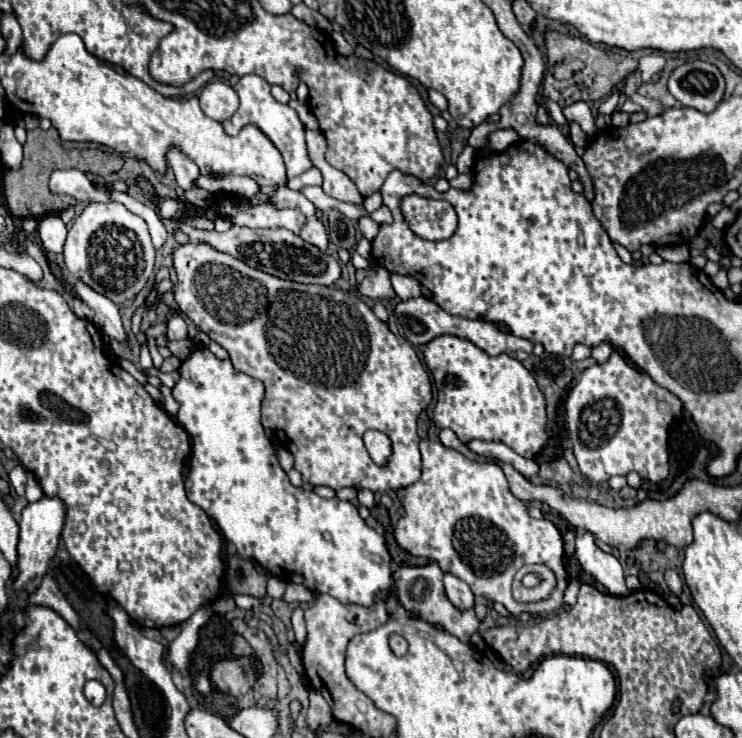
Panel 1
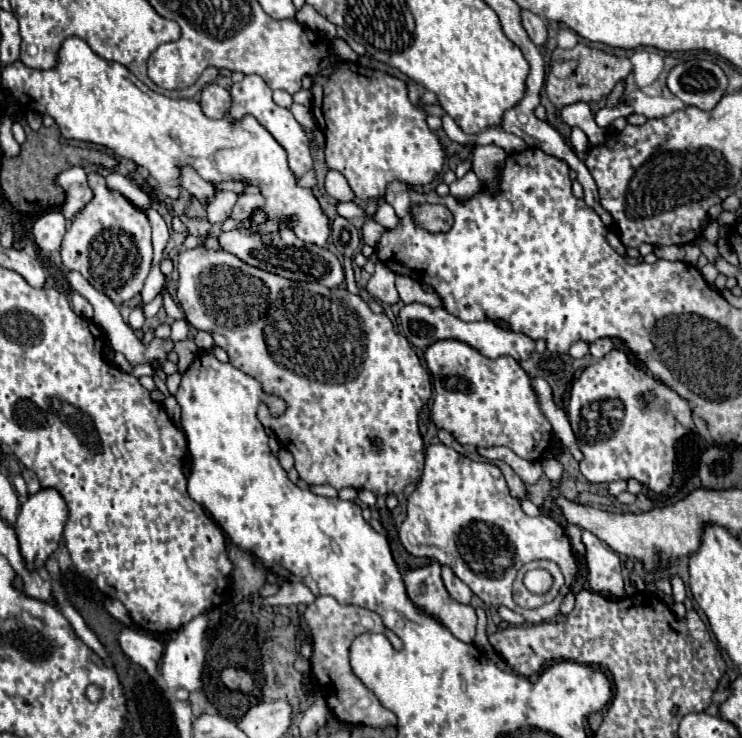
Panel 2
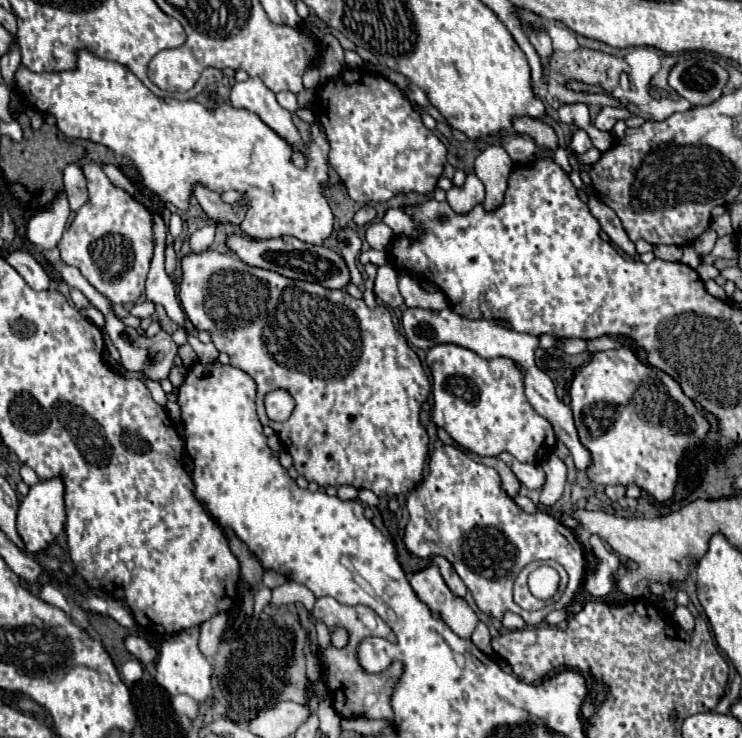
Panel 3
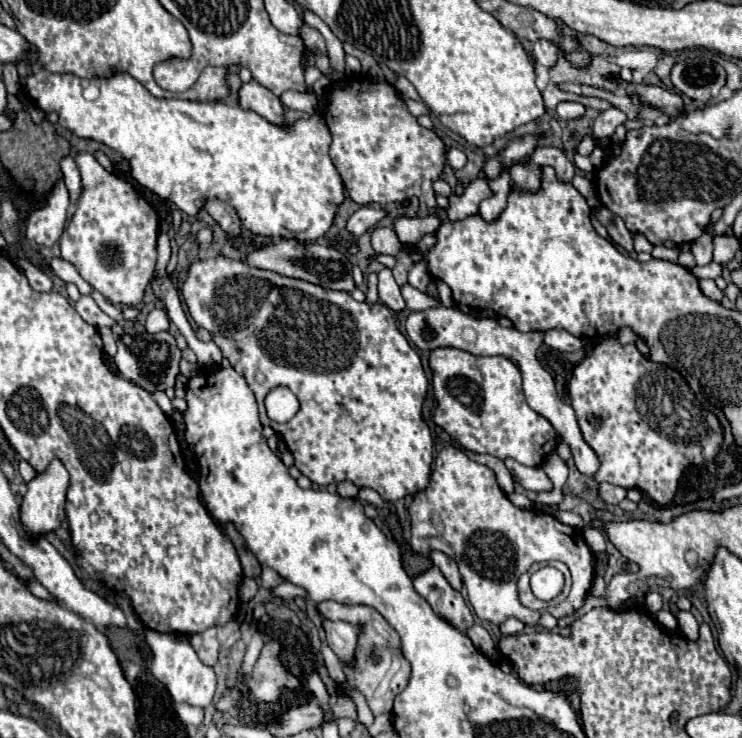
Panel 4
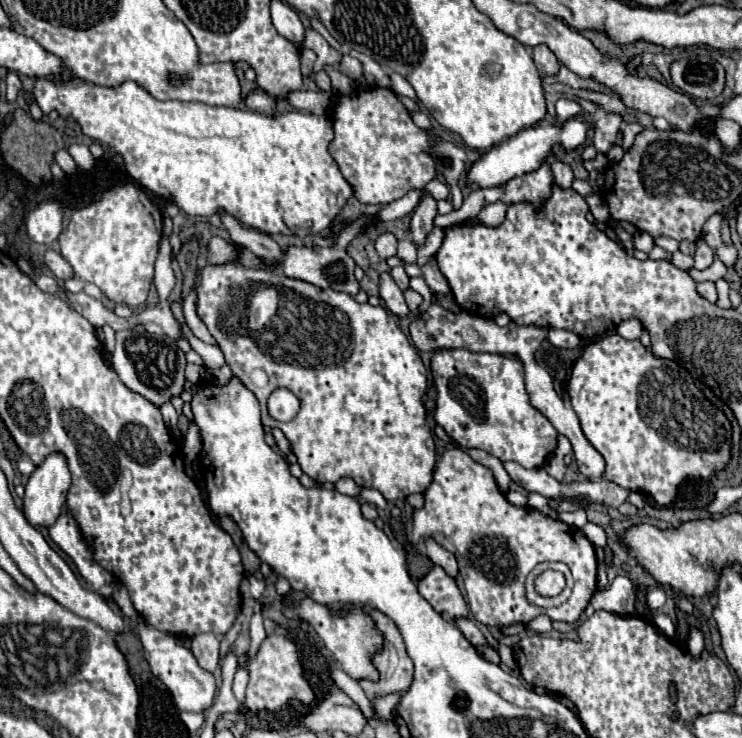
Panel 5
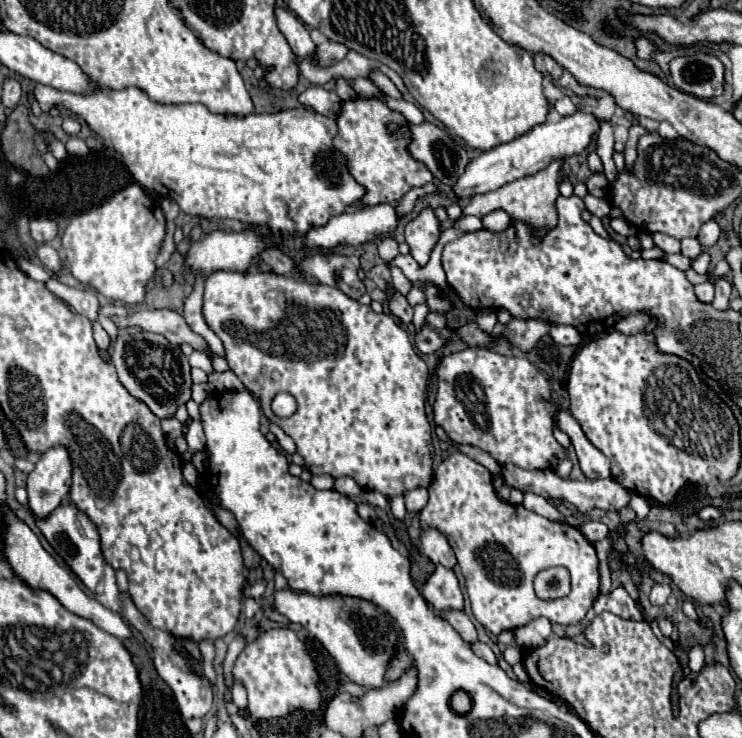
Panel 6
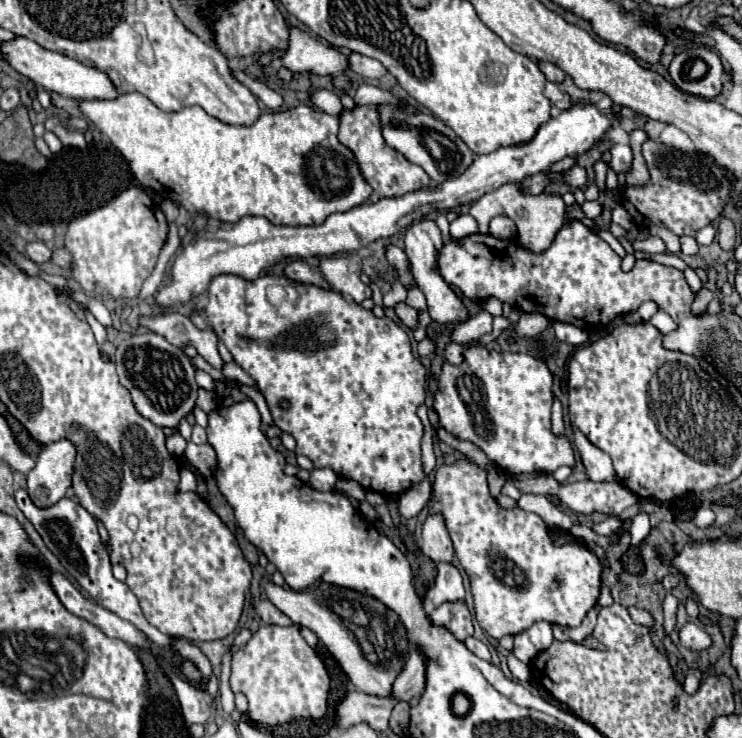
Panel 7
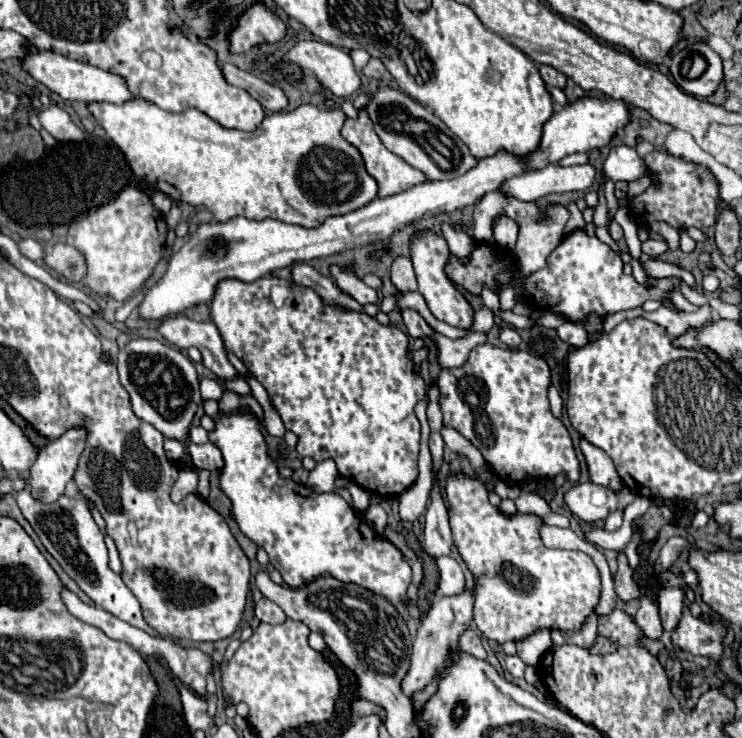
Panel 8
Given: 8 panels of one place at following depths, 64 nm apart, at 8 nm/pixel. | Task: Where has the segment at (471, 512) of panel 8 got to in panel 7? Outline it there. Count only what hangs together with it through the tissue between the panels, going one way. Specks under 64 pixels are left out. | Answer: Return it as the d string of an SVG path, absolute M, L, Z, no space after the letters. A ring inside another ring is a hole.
M460 458L454 464L444 464L436 470L436 478L432 482L432 500L428 502L430 514L436 512L444 516L446 528L454 542L456 558L460 560L462 568L470 578L470 590L474 598L478 624L492 638L502 638L506 634L514 636L540 620L560 626L580 626L582 618L600 596L598 556L576 538L568 540L562 546L554 546L552 528L538 514L524 512L518 506L512 510L502 508L492 498L486 476L486 470L482 470L466 458Z

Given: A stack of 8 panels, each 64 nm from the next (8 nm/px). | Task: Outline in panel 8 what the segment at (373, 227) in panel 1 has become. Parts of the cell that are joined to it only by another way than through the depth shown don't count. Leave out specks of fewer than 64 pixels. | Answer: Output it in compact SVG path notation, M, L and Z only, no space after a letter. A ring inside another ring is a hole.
M396 256L392 260L392 282L400 292L412 292L418 288L412 262L406 256Z

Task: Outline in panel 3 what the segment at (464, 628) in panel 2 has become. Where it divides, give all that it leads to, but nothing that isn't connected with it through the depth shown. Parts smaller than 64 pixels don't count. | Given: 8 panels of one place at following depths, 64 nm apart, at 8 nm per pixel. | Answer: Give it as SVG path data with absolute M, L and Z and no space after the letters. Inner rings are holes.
M436 564L414 572L410 576L410 586L416 596L430 608L430 612L438 614L456 636L468 640L478 624L476 612L458 596L454 596L444 584L440 570Z

